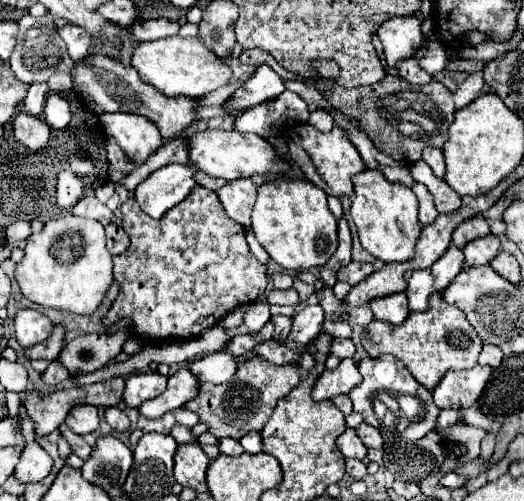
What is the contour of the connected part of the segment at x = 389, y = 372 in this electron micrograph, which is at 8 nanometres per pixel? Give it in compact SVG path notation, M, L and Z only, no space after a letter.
M389 354L379 356L379 358L369 358L369 356L367 356L367 358L361 358L361 360L357 362L357 368L359 368L361 376L363 376L363 382L349 392L349 398L351 398L351 402L353 402L353 412L361 412L367 424L371 424L371 426L375 426L375 428L383 428L383 424L381 424L379 418L375 416L375 410L373 410L371 400L373 400L373 396L379 394L379 392L391 392L391 394L411 394L411 396L419 398L421 404L423 404L423 412L425 412L425 432L433 430L433 420L437 418L439 408L435 408L435 404L433 404L433 400L431 400L431 392L429 392L427 388L423 388L423 386L413 378L413 374L405 368L405 364L401 364L401 360L397 360L395 356L389 356Z

